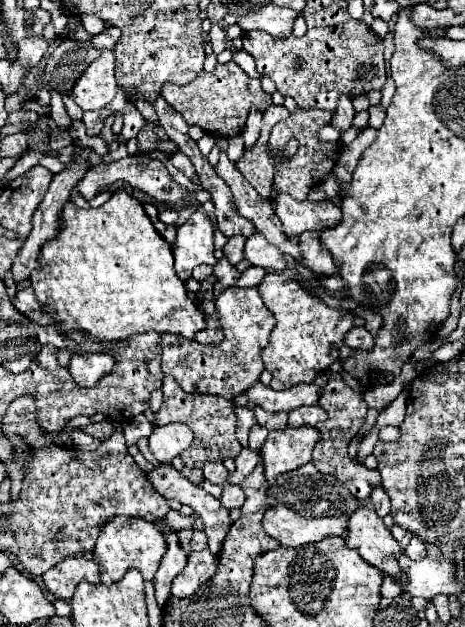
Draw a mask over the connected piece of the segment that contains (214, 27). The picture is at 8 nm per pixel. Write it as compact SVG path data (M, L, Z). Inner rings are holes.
M216 23L211 25L209 43L215 54L221 53L227 47L227 36L225 35L225 31Z

